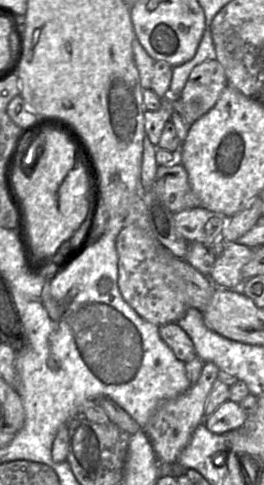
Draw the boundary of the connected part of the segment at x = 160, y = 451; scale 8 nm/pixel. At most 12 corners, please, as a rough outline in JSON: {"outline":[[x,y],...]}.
{"outline":[[219,368],[160,404],[146,425],[159,463],[175,463],[198,425]]}

